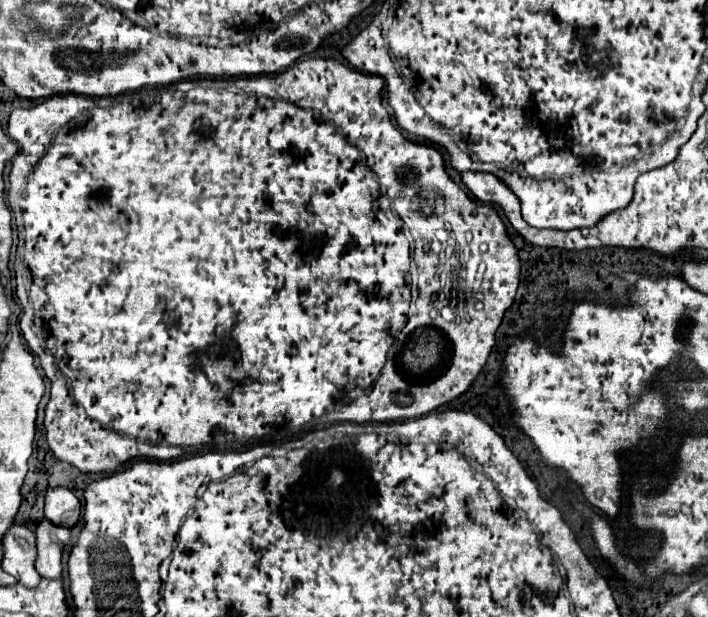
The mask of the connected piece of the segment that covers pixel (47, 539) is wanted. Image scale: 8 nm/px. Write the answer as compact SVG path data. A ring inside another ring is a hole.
M42 517L36 525L36 571L40 577L62 579L62 547L70 539L70 531L66 527L58 527L46 517Z

